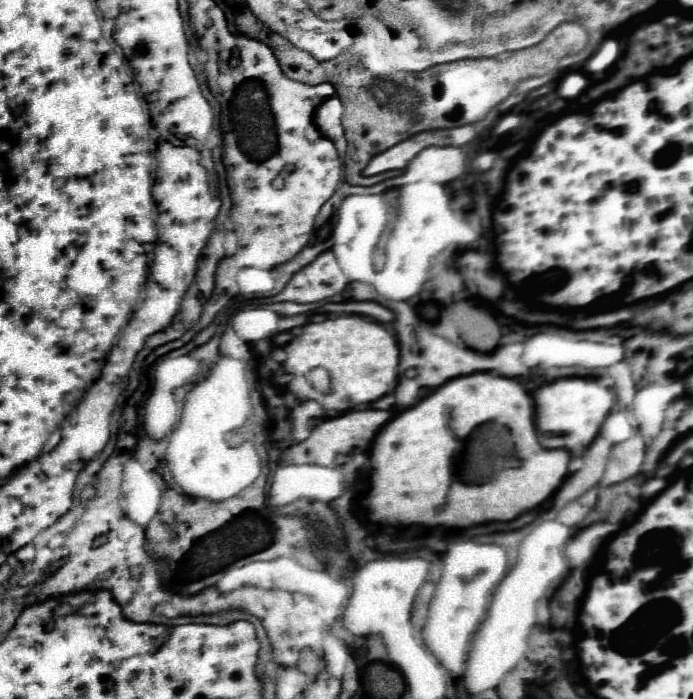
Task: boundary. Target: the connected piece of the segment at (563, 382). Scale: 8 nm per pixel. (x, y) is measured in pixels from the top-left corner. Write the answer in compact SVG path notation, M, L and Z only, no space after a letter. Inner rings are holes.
M559 378L549 384L543 384L533 392L533 398L539 406L537 430L541 434L557 434L557 436L571 436L583 442L583 450L595 438L599 426L605 420L605 412L609 414L615 394L611 388L603 386L597 378Z

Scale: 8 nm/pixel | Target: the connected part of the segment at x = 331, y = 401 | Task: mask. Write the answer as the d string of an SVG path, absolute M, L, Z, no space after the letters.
M343 316L335 320L323 320L303 326L303 334L293 336L293 340L283 348L287 360L283 362L287 372L297 368L325 368L333 380L333 394L321 394L309 386L305 376L295 376L287 384L287 390L301 400L315 400L327 410L347 412L353 408L363 408L377 398L393 392L397 386L397 366L399 366L399 346L393 332L365 316Z

